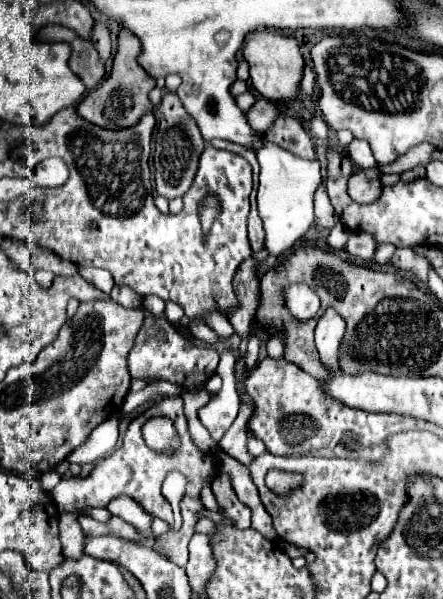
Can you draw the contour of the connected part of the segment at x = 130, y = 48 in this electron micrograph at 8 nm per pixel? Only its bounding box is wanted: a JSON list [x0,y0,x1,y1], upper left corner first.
[78,30,156,128]

